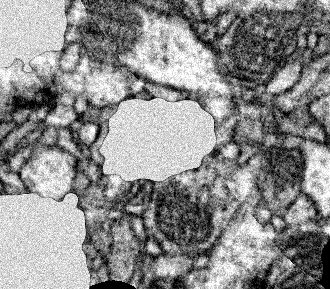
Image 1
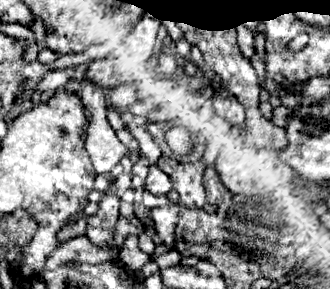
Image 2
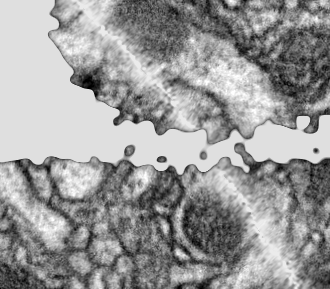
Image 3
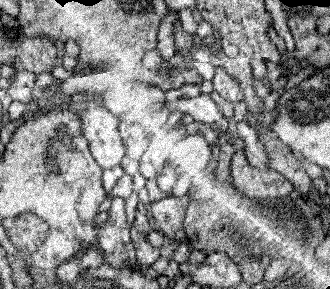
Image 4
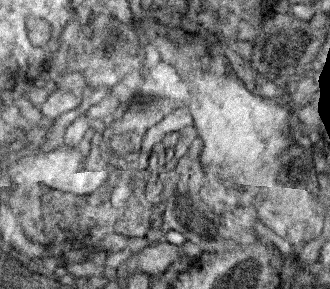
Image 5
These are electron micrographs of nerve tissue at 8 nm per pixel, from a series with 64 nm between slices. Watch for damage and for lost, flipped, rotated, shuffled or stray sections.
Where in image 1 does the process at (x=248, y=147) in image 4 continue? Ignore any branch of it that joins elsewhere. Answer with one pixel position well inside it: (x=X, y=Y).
(x=87, y=132)

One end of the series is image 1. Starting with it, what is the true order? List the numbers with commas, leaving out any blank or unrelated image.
1, 3, 5, 2, 4

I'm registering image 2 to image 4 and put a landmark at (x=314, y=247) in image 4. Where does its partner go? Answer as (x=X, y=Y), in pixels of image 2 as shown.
(x=295, y=244)

